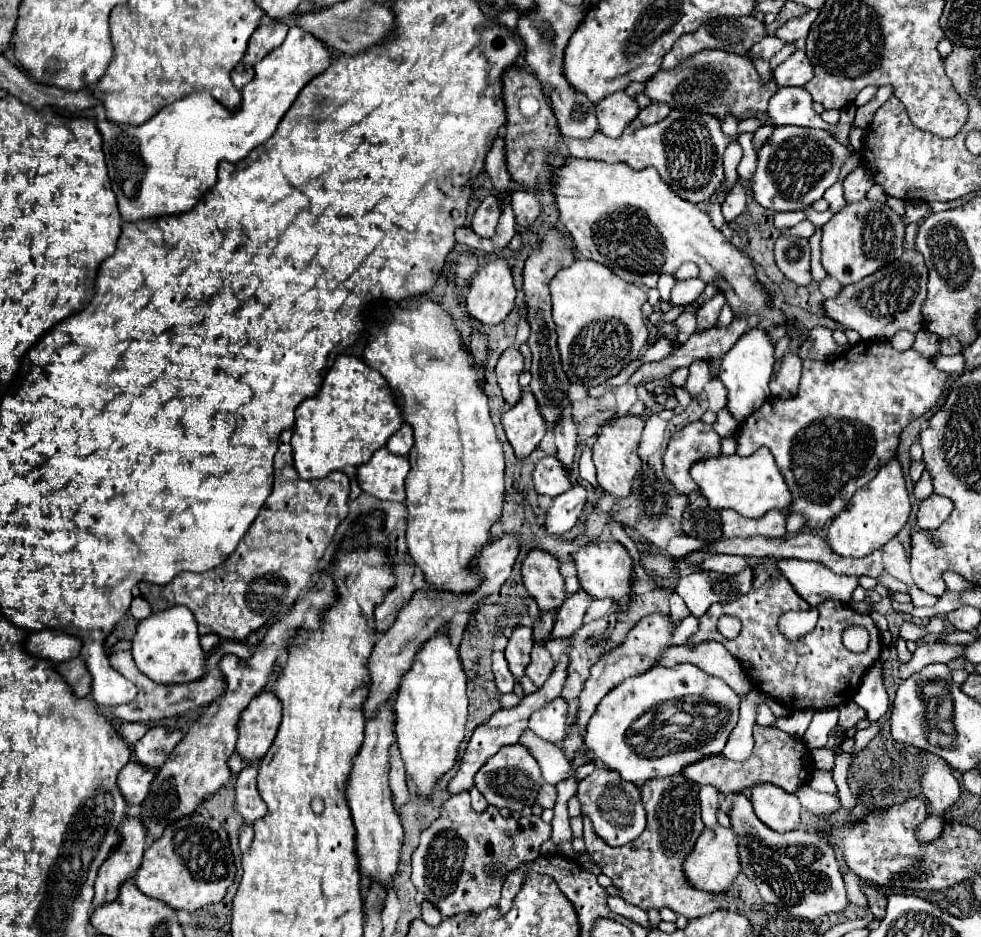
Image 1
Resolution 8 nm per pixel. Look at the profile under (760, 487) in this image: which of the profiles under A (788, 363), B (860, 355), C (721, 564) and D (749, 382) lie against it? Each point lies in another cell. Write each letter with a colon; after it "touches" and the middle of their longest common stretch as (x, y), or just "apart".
A: apart
B: touches (778, 469)
C: apart
D: apart

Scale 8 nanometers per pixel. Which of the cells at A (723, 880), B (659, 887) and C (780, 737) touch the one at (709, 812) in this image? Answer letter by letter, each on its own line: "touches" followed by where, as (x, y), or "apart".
A: touches (711, 827)
B: touches (699, 807)
C: touches (711, 786)

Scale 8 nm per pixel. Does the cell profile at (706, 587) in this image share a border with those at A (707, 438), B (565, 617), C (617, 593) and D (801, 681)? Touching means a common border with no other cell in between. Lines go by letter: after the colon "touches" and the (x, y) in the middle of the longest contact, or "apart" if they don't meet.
A: apart
B: apart
C: apart
D: touches (736, 598)

